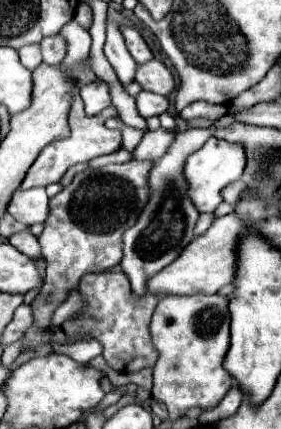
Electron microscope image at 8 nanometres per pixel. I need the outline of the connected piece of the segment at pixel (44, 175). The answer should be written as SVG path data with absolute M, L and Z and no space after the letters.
M79 95L73 97L73 105L71 105L71 111L69 111L69 137L67 139L61 139L61 141L55 141L55 143L49 143L41 153L39 157L35 159L35 163L31 165L31 171L27 171L23 183L21 183L21 189L31 189L31 187L47 187L49 183L59 183L59 179L63 177L63 173L75 165L75 163L87 163L89 159L93 157L99 157L99 155L107 155L107 153L113 153L121 147L121 131L111 131L105 127L105 121L109 117L117 117L117 109L115 107L107 107L107 111L101 111L99 115L95 117L87 117L83 107L81 107L81 99Z

